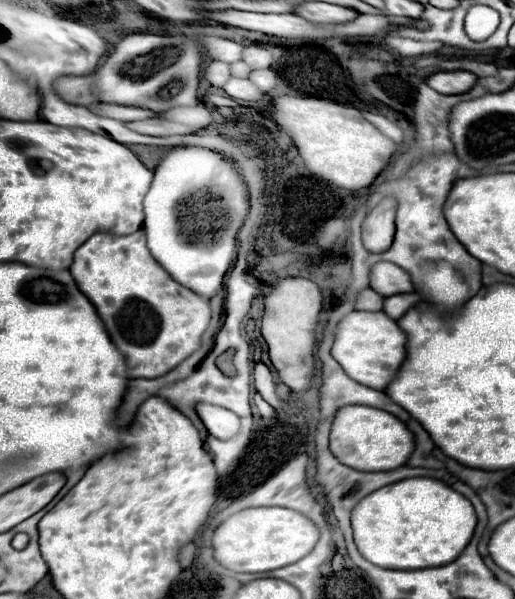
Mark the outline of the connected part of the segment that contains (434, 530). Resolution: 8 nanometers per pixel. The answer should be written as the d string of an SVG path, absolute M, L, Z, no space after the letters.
M406 478L384 486L352 510L354 542L360 554L382 568L422 570L454 562L476 530L476 512L470 500L434 478Z

